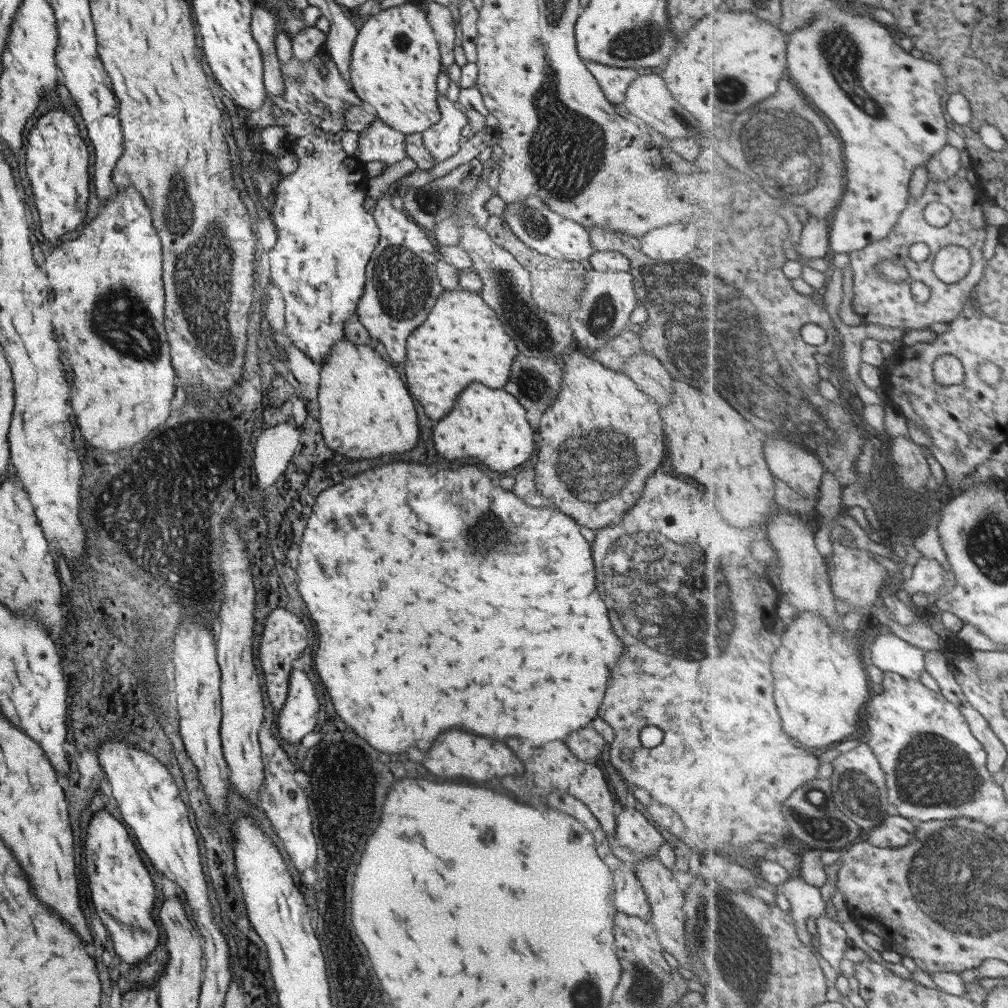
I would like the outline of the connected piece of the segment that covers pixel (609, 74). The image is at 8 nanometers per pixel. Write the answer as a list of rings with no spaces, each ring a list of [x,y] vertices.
[[[586,62],[586,65],[600,85],[604,97],[616,105],[623,104],[630,82],[639,76],[636,69],[616,68],[592,62]]]

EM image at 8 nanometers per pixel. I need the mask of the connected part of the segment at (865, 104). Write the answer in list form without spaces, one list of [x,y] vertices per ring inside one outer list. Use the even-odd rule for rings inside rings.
[[[838,7],[823,12],[819,18],[798,29],[790,36],[789,41],[789,75],[794,84],[808,96],[810,102],[829,120],[833,127],[839,131],[840,137],[845,142],[845,156],[847,160],[847,191],[845,192],[843,201],[839,208],[834,212],[831,226],[831,248],[834,252],[840,254],[851,254],[854,251],[866,248],[871,242],[881,241],[888,238],[894,232],[896,226],[903,218],[903,214],[911,199],[910,182],[912,176],[916,172],[916,168],[922,165],[928,165],[938,152],[944,150],[948,145],[948,118],[944,112],[944,96],[946,92],[950,92],[949,81],[946,80],[944,69],[936,62],[915,58],[912,54],[908,54],[898,42],[896,42],[894,34],[888,30],[886,25],[876,22],[874,17],[860,16],[854,14],[850,10],[840,10]]]

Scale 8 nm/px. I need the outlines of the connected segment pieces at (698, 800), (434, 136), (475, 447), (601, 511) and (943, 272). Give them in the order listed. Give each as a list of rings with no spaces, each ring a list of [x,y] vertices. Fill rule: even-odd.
[[[618,616],[612,618],[612,628],[616,632],[616,636],[622,640],[624,644],[624,654],[620,658],[620,664],[616,664],[616,668],[612,668],[612,676],[608,680],[608,690],[606,690],[606,696],[604,696],[604,702],[600,704],[600,710],[598,710],[598,716],[607,722],[615,732],[615,739],[611,743],[610,749],[610,762],[615,769],[619,771],[619,774],[626,781],[626,783],[632,788],[644,788],[648,791],[653,802],[660,804],[666,804],[670,806],[672,810],[677,811],[682,820],[690,820],[690,822],[683,822],[688,824],[686,830],[692,828],[692,838],[700,850],[700,854],[716,854],[720,855],[722,850],[726,850],[728,846],[734,846],[734,844],[744,844],[744,842],[756,842],[760,840],[762,834],[782,834],[787,835],[791,830],[791,824],[784,812],[784,803],[803,787],[806,783],[810,783],[811,780],[818,778],[818,772],[820,772],[820,760],[818,759],[818,752],[806,748],[798,739],[795,739],[790,734],[786,734],[786,729],[782,726],[782,716],[778,712],[778,706],[776,706],[776,700],[774,700],[774,672],[772,672],[772,660],[774,660],[774,654],[776,654],[776,648],[770,648],[768,652],[748,652],[744,648],[736,648],[734,644],[726,650],[726,654],[722,656],[710,656],[710,658],[704,658],[704,660],[678,660],[678,658],[672,658],[672,656],[666,656],[666,654],[660,654],[658,650],[652,650],[648,648],[646,644],[642,644],[642,640],[636,640],[632,634],[626,632],[624,624],[620,622]],[[662,724],[663,739],[662,742],[654,749],[645,748],[640,742],[640,730],[644,726],[660,726]],[[623,748],[630,748],[634,752],[634,757],[630,761],[624,761],[620,759],[620,754]]]
[[[446,96],[437,97],[440,120],[422,133],[423,144],[437,163],[454,156],[460,150],[462,130],[468,124],[464,115]]]
[[[472,382],[456,400],[452,412],[448,416],[444,416],[436,426],[434,426],[434,446],[436,450],[448,458],[448,460],[474,460],[478,458],[478,462],[486,464],[488,468],[496,472],[506,472],[506,470],[514,470],[516,466],[524,464],[530,456],[530,452],[534,450],[534,436],[532,436],[532,428],[530,422],[526,418],[524,408],[520,406],[520,402],[510,396],[504,390],[492,390],[486,388],[484,384]]]
[[[575,346],[570,348],[569,353],[563,354],[561,360],[560,367],[563,370],[563,375],[560,392],[550,408],[542,414],[542,420],[540,420],[540,426],[538,426],[538,434],[540,434],[542,442],[540,442],[538,463],[534,468],[537,476],[535,478],[536,488],[541,492],[541,495],[552,501],[551,506],[548,507],[556,508],[560,512],[571,516],[581,526],[595,531],[608,525],[618,525],[621,518],[629,511],[629,508],[632,508],[632,505],[640,498],[646,479],[652,475],[652,470],[660,468],[660,464],[664,464],[664,432],[662,432],[662,418],[658,413],[660,406],[645,392],[642,392],[626,373],[602,366],[594,356],[586,354]]]
[[[962,245],[943,248],[935,260],[935,271],[948,284],[956,285],[970,272],[970,250]]]

